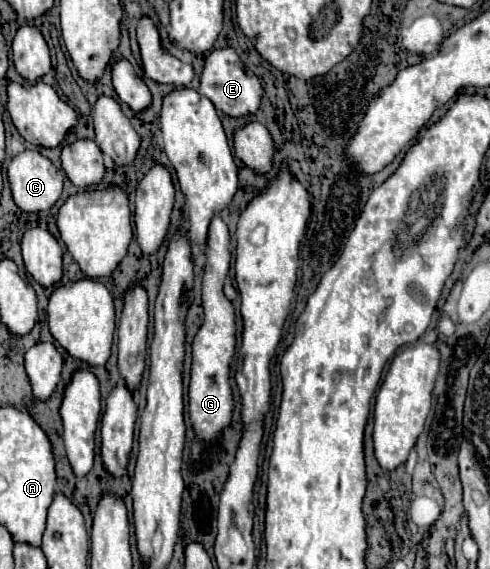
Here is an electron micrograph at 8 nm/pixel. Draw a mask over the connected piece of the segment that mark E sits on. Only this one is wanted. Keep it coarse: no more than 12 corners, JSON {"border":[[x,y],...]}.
{"border":[[230,47],[214,49],[200,89],[224,115],[248,117],[262,87]]}

